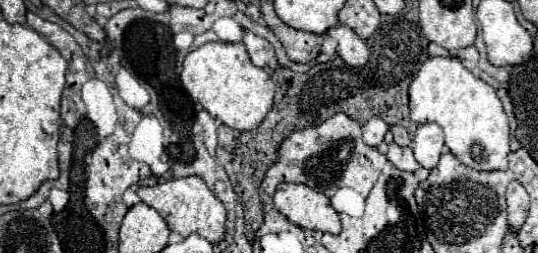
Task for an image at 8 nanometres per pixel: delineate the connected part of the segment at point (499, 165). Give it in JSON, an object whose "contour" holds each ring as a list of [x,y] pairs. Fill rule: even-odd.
{"contour":[[[430,56],[422,64],[408,90],[408,108],[416,124],[434,122],[444,130],[446,146],[462,164],[474,170],[504,170],[508,166],[510,128],[502,102],[496,90],[464,68],[456,56]]]}

